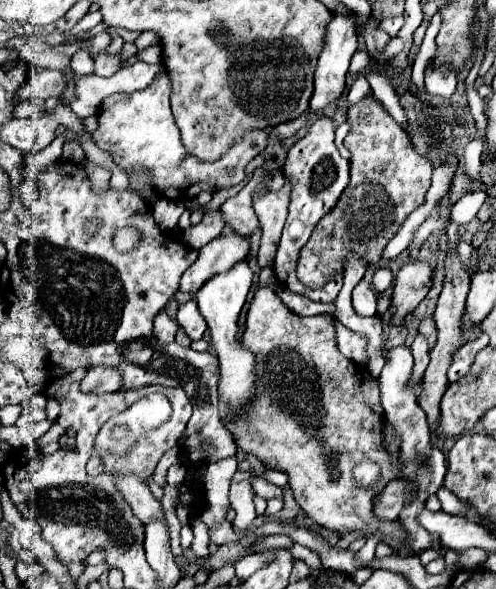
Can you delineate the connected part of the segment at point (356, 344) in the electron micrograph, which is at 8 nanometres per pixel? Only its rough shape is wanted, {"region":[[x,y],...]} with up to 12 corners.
{"region":[[336,321],[338,347],[348,359],[368,363],[366,339]]}

